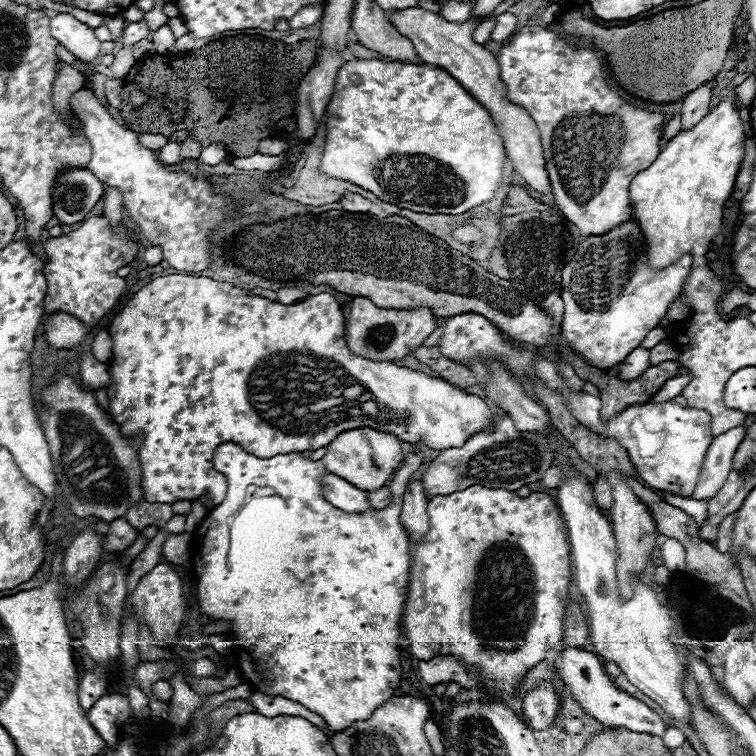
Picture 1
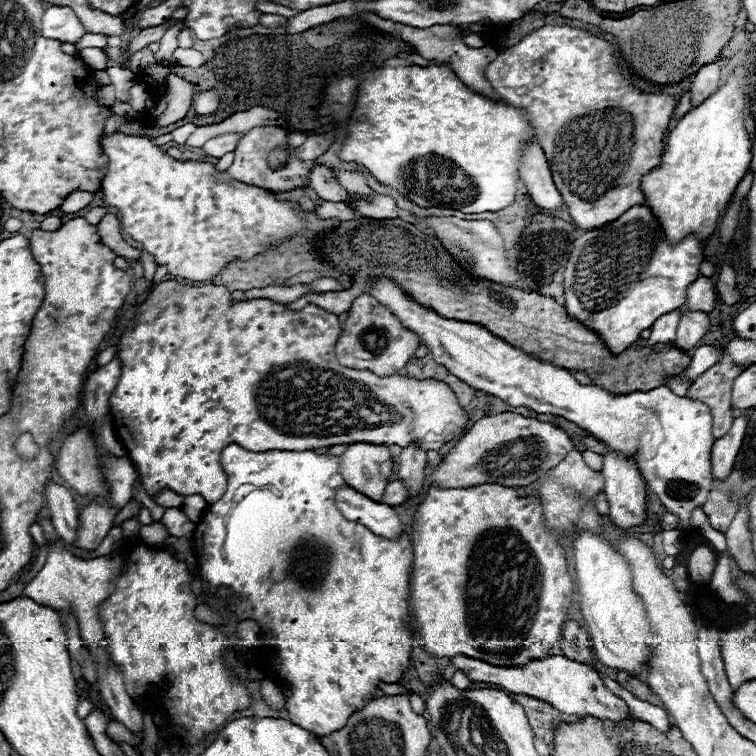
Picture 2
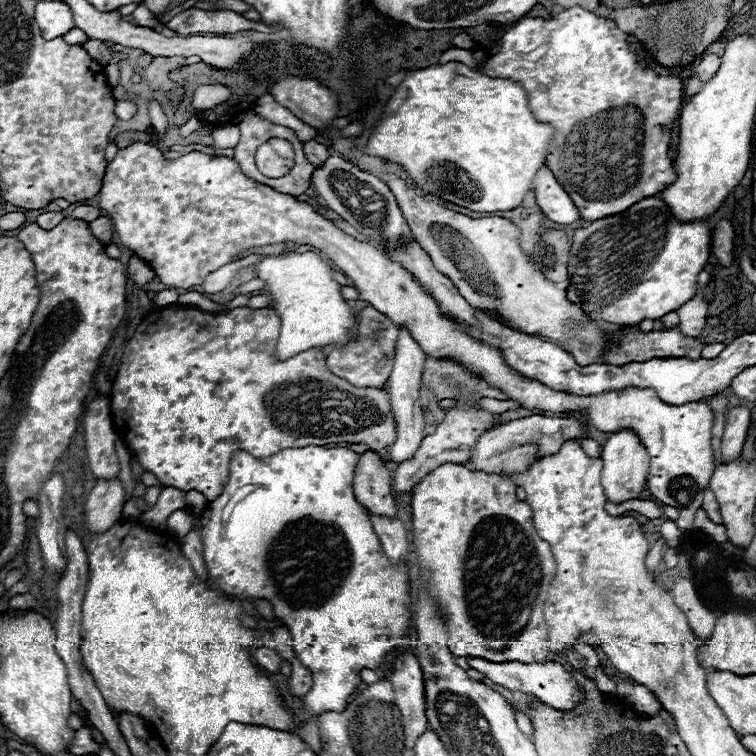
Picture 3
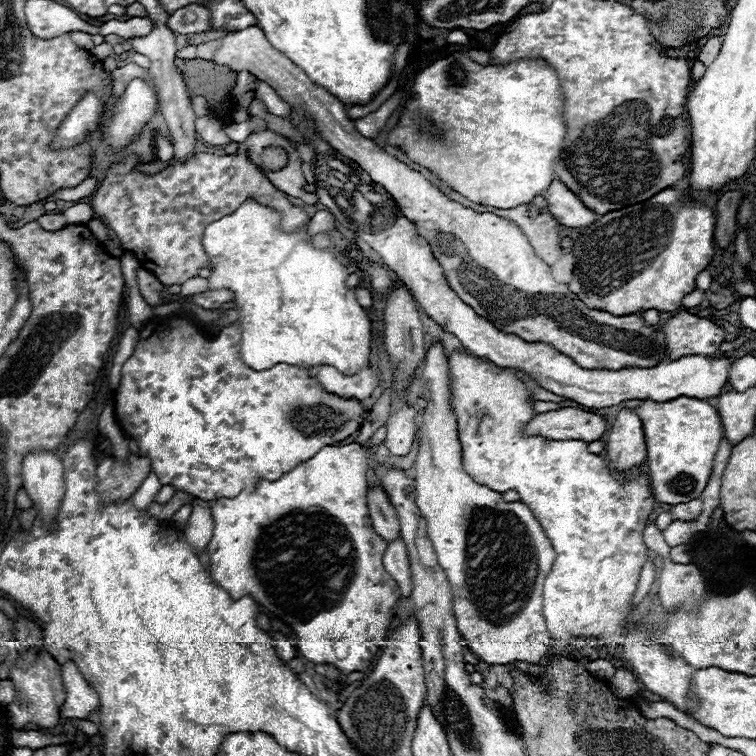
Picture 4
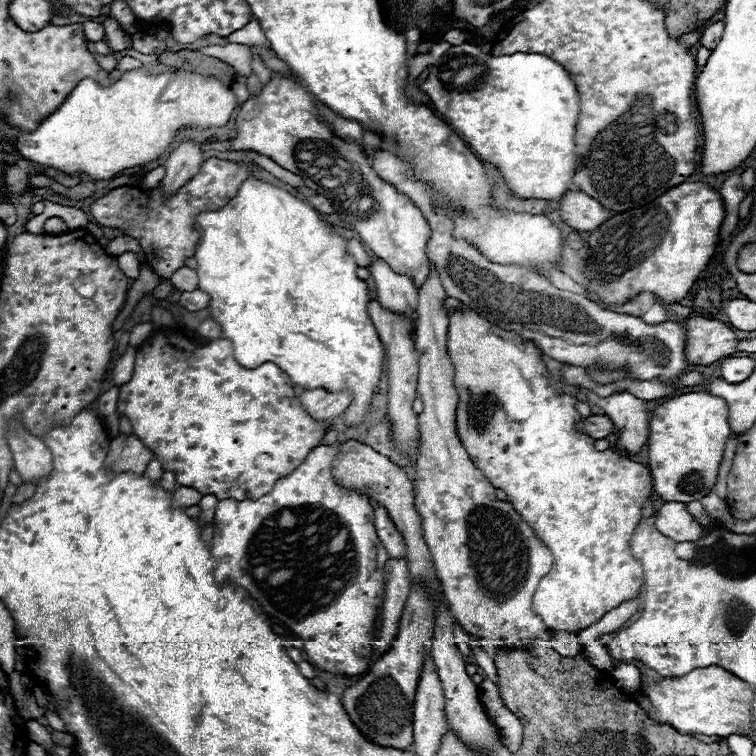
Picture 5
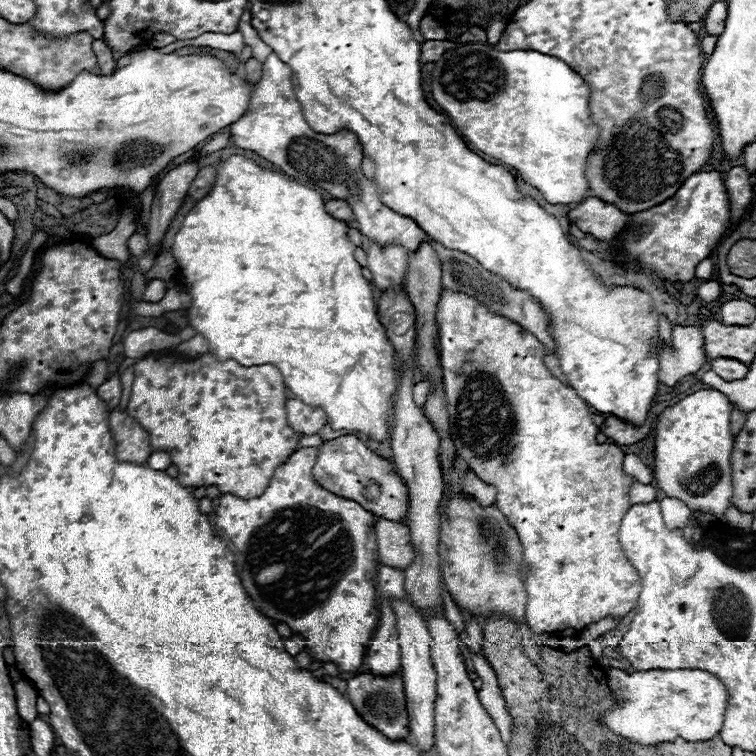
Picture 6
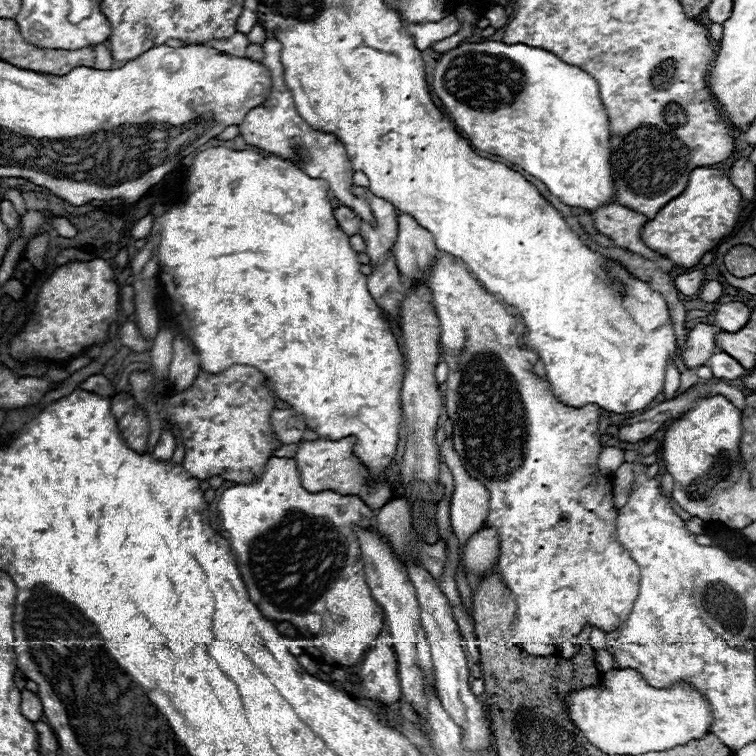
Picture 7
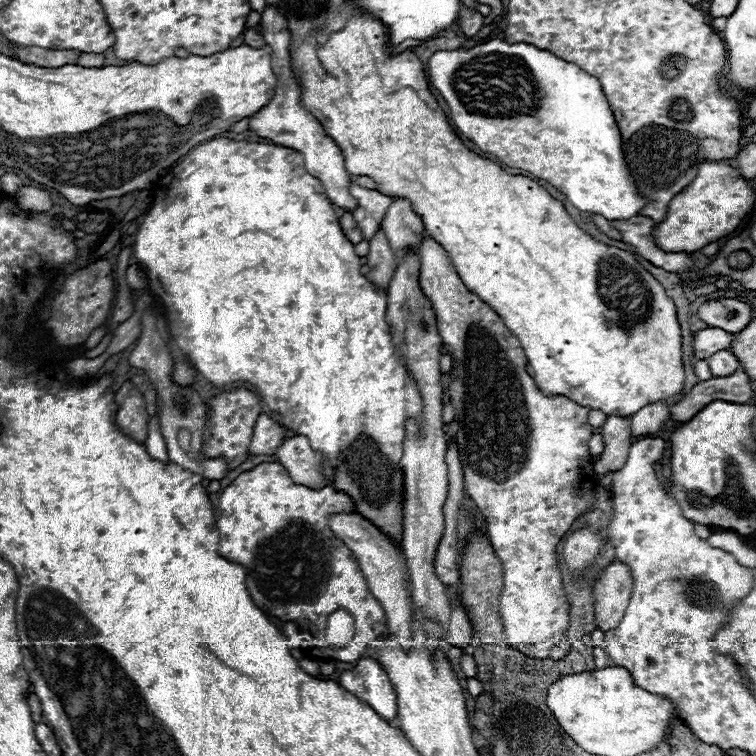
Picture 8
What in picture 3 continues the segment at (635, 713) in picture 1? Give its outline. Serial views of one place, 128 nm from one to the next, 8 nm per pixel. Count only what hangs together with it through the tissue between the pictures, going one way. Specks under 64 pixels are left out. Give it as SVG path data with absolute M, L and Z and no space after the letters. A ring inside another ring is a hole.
M470 658L470 666L480 670L486 678L490 678L492 682L512 690L512 692L522 692L528 696L538 698L540 702L556 708L556 710L570 710L574 708L580 700L582 700L582 690L578 690L576 680L570 678L570 672L556 662L532 662L532 664L520 664L520 662L504 662L504 664L492 664L488 660L476 660Z

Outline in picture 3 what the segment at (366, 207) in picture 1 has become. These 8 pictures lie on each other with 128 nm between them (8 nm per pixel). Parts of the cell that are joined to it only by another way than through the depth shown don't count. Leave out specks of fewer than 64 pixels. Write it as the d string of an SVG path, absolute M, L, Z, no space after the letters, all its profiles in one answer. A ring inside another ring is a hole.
M316 140L302 142L302 150L304 150L306 158L308 158L314 166L320 166L320 164L330 156L330 150L328 150L324 144L316 142Z

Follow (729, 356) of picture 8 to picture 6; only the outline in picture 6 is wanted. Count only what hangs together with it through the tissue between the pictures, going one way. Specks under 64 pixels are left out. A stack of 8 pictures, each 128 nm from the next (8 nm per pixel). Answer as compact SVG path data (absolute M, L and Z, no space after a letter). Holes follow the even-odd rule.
M714 358L710 360L710 366L724 380L740 380L748 372L748 366L734 358Z

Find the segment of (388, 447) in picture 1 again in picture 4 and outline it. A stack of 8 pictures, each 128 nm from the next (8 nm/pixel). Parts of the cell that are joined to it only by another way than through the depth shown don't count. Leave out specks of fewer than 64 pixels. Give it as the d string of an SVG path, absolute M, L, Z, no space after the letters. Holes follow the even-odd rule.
M374 488L368 492L368 510L370 510L374 530L386 542L396 540L400 534L400 522L398 522L394 506L390 504L390 500L382 488Z

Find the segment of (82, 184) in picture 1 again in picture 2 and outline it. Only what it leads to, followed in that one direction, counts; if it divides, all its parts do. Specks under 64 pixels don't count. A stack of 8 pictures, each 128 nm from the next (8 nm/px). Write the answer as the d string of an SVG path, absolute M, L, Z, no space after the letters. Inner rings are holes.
M76 190L76 192L72 192L72 194L60 204L60 210L62 210L64 214L78 212L78 210L82 210L84 206L88 206L88 204L92 202L92 198L94 198L94 194L90 194L90 192L82 192L82 190Z

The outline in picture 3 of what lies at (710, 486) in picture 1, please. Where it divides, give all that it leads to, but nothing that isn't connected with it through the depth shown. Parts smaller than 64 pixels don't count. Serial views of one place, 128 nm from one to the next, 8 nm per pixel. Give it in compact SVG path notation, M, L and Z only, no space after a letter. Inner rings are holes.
M748 402L738 406L730 406L726 410L726 430L722 436L722 464L740 456L744 448L744 440L750 428L750 408Z

